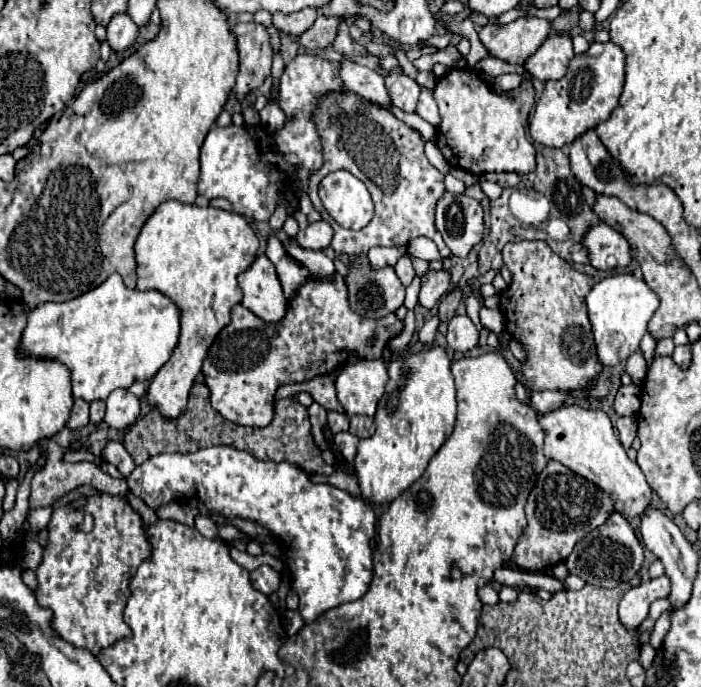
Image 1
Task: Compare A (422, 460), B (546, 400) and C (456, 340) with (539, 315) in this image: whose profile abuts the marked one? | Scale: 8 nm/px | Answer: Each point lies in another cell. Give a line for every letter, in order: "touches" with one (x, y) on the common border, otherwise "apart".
A: apart
B: touches (549, 389)
C: apart

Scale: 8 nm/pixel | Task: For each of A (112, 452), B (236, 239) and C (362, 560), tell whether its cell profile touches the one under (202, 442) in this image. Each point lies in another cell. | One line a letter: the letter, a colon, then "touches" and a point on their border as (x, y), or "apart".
A: touches (128, 452)
B: touches (180, 414)
C: touches (251, 454)

